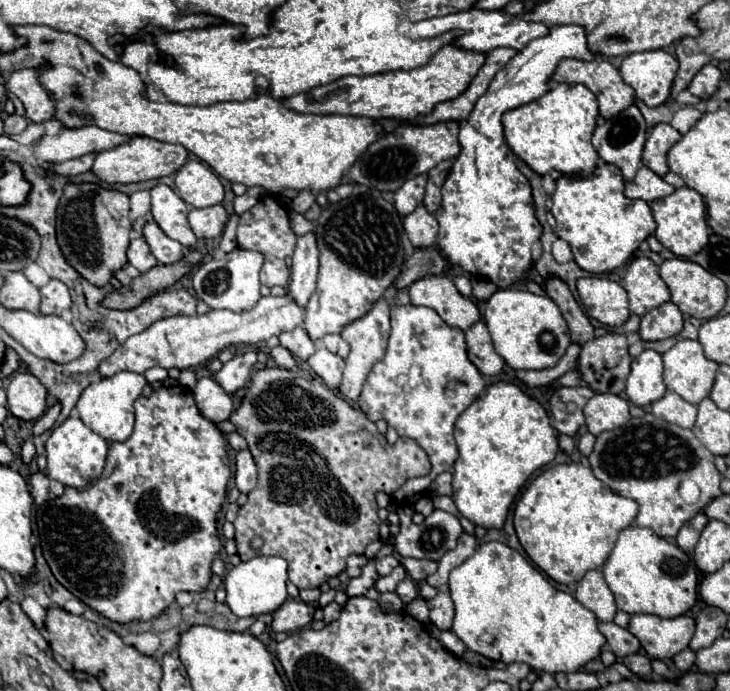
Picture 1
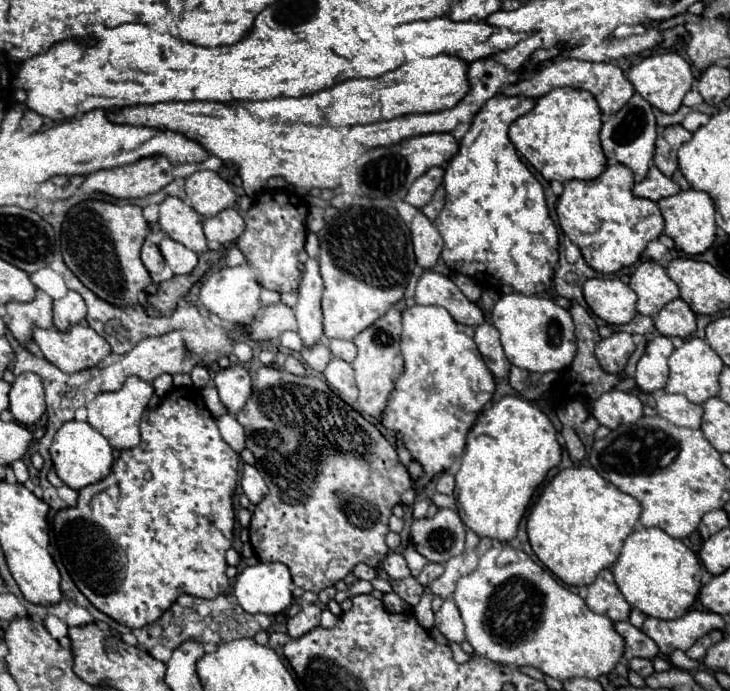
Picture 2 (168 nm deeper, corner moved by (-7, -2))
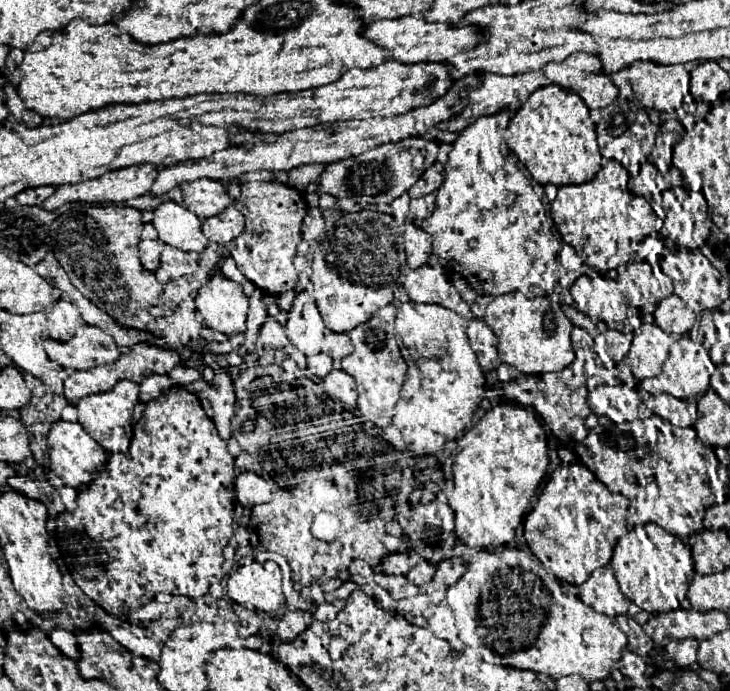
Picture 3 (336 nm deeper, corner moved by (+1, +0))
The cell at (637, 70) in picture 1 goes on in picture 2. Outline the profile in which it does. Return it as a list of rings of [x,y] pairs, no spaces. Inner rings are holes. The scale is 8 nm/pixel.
[[[661,52],[661,54],[647,56],[647,58],[643,58],[641,64],[637,64],[629,70],[629,82],[633,84],[633,88],[649,104],[653,104],[655,108],[659,108],[661,112],[667,112],[667,114],[673,114],[679,110],[685,94],[691,90],[693,80],[695,78],[693,78],[689,62],[685,58],[681,58],[679,54],[673,54],[673,52]]]

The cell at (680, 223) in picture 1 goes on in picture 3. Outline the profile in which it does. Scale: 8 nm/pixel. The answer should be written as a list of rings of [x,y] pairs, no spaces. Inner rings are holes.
[[[679,186],[653,195],[650,201],[661,203],[665,210],[661,234],[671,238],[677,246],[697,250],[709,236],[711,220],[701,192]]]

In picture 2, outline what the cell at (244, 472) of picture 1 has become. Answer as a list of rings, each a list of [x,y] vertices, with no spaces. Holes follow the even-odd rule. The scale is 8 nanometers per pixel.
[[[245,464],[245,468],[242,470],[241,488],[245,492],[245,496],[251,500],[251,504],[259,504],[259,500],[263,500],[263,496],[269,492],[269,488],[263,482],[257,468],[249,466],[249,464]]]

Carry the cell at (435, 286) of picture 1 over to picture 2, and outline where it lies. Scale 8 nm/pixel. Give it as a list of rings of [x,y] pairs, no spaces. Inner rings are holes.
[[[427,270],[415,290],[417,304],[435,304],[449,310],[449,314],[459,322],[467,326],[479,326],[483,324],[483,312],[477,304],[469,302],[463,292],[455,286],[455,282],[449,276],[443,276],[439,272]]]

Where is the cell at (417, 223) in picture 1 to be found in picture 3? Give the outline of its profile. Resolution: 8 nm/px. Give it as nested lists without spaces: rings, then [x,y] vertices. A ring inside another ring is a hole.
[[[403,222],[401,224],[401,240],[403,240],[403,250],[405,250],[409,266],[411,268],[425,266],[431,256],[429,236],[421,228],[417,228],[415,224]]]

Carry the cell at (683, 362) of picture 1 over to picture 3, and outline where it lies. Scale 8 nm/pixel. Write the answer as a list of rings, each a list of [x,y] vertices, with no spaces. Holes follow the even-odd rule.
[[[681,336],[673,342],[673,346],[669,350],[669,358],[665,360],[661,372],[653,378],[643,378],[641,388],[649,394],[667,392],[667,394],[675,394],[675,398],[687,398],[689,402],[697,402],[709,390],[711,368],[713,368],[713,364],[711,364],[705,348],[701,346],[701,342],[693,340],[689,336]]]

